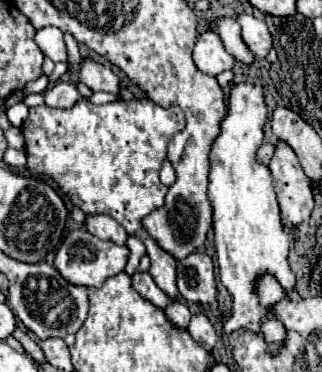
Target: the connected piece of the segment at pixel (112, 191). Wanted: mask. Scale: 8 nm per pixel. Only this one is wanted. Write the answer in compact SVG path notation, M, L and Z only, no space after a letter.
M82 98L64 110L46 104L30 108L20 130L26 138L28 170L34 176L48 176L84 214L108 214L120 222L130 236L140 238L152 262L148 272L158 288L174 300L178 296L176 260L150 238L142 226L142 218L164 204L166 186L160 182L158 172L166 158L170 138L184 130L184 112L178 106L162 108L148 98L102 106Z

